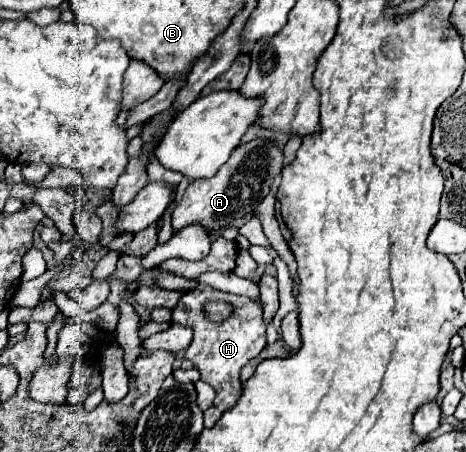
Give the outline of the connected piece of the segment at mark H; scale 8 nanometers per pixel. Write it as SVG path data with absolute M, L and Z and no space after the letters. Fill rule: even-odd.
M197 286L189 292L185 292L181 296L181 300L177 302L177 306L171 312L171 322L173 324L181 324L181 326L189 326L193 328L193 340L195 340L195 350L187 350L185 352L185 360L193 362L195 368L201 372L201 380L211 384L217 392L215 402L209 410L205 410L205 428L211 428L227 410L231 410L239 396L241 396L241 382L239 382L239 372L241 368L253 360L255 356L259 356L259 352L265 348L267 340L265 340L265 326L263 326L263 306L261 302L247 298L247 296L237 296L237 294L229 294L229 292L221 292L221 290L213 290L211 286ZM207 300L223 300L223 302L231 302L235 306L233 316L221 324L209 324L203 318L203 304Z

